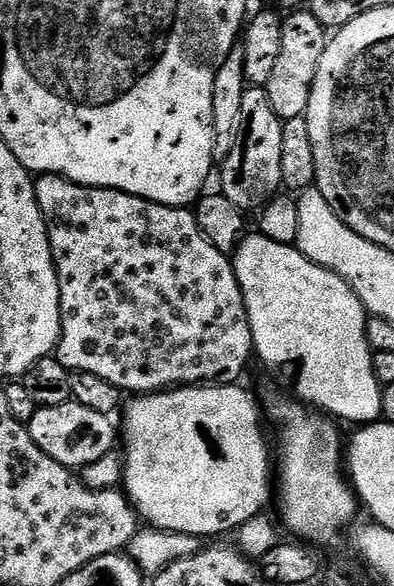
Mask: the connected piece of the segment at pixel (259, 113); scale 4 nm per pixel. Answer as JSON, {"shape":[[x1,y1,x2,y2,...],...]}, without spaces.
{"shape":[[254,86,245,89,244,95,242,96,242,128,238,128,238,140,234,144,234,152,230,152,230,156,224,163,219,167,218,178,220,174,220,186,219,189,227,196,230,200,230,204,238,204,238,208,245,212,259,211,263,206,271,200,271,198,277,197,282,190,282,128,284,127,283,121,274,112,274,108,270,108,270,96,268,95,267,89,262,86]]}

